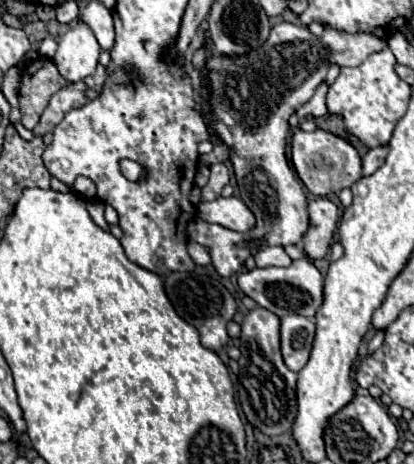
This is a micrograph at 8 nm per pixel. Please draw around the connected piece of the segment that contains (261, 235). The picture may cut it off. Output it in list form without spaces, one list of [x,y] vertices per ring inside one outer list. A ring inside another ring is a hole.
[[[278,23],[272,27],[268,41],[240,57],[224,57],[214,53],[208,59],[210,107],[216,113],[216,133],[232,149],[232,165],[236,181],[248,209],[256,215],[256,227],[246,233],[224,229],[196,217],[190,223],[190,241],[206,245],[212,263],[222,277],[238,273],[248,257],[258,251],[280,245],[298,245],[310,227],[306,195],[300,179],[292,173],[286,159],[288,119],[302,107],[326,79],[330,65],[358,67],[366,57],[384,49],[384,39],[372,33],[346,33],[324,27],[322,37],[314,37],[306,25]]]

